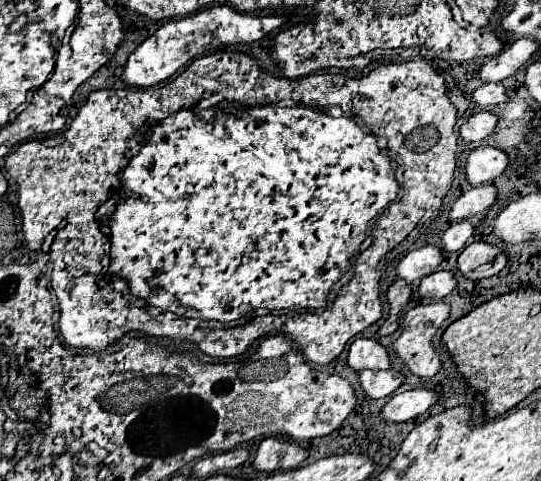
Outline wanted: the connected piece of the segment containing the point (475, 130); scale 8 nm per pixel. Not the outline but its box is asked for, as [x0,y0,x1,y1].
[460,111,498,143]

